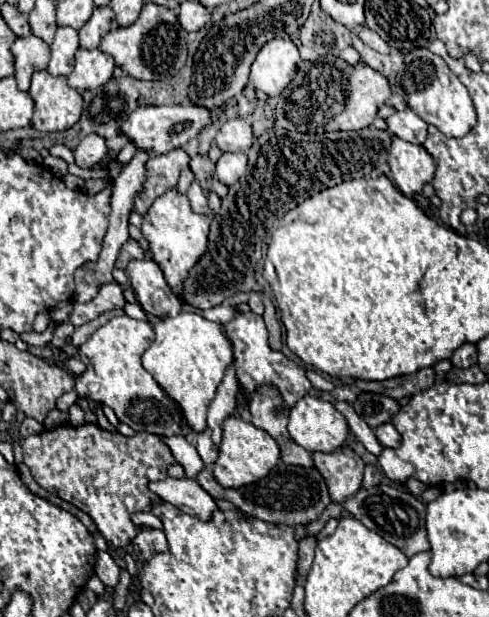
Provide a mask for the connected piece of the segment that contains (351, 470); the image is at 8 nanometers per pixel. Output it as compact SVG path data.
M349 447L335 453L313 453L313 463L323 475L333 503L343 503L361 489L365 465Z

